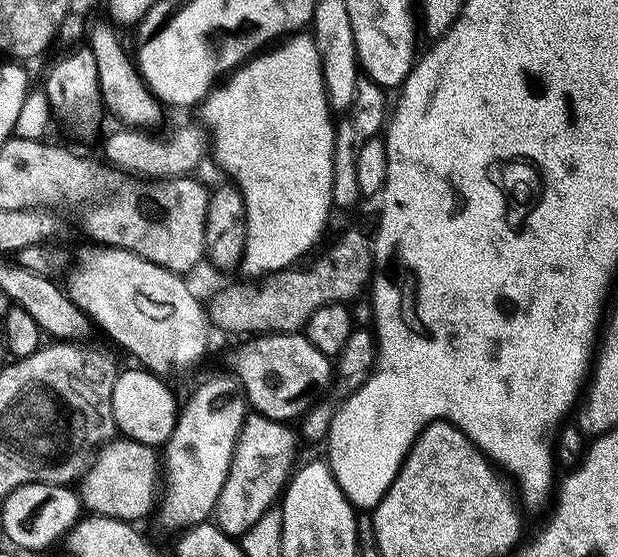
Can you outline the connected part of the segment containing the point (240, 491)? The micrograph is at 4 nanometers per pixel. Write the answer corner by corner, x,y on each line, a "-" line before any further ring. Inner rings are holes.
258,414
248,415
239,435
231,473
225,482
225,490
221,490
217,509
219,529
227,536
243,537
280,501
296,467
295,451
298,450
300,441
297,439
296,429
294,432
293,428

